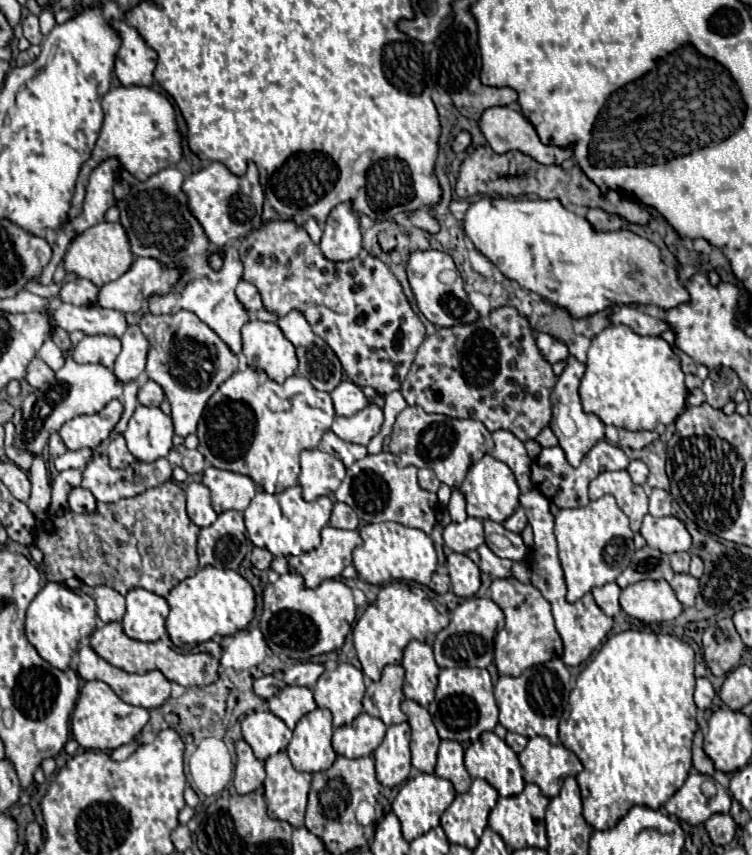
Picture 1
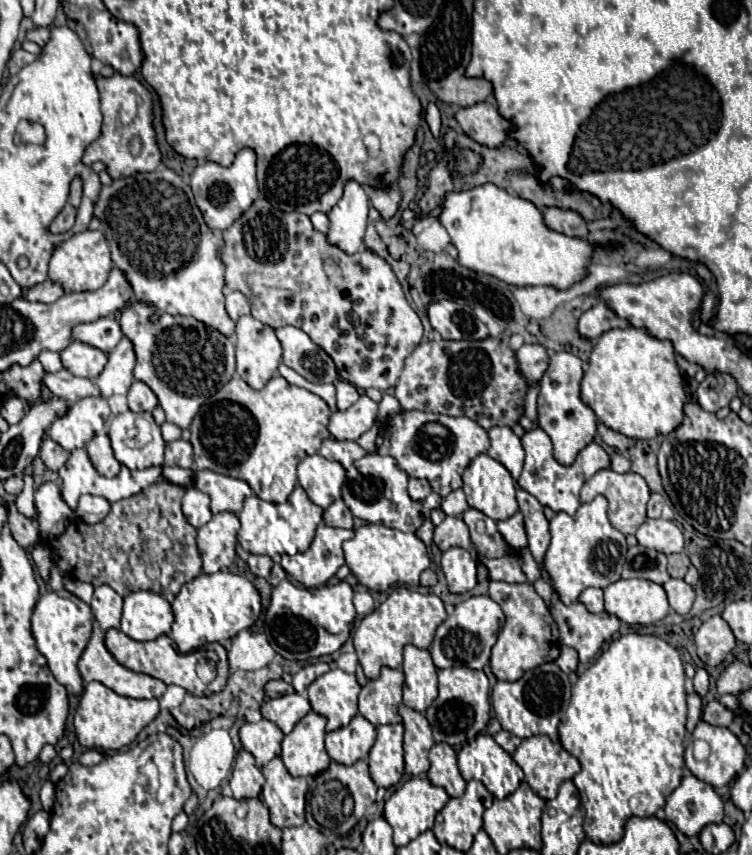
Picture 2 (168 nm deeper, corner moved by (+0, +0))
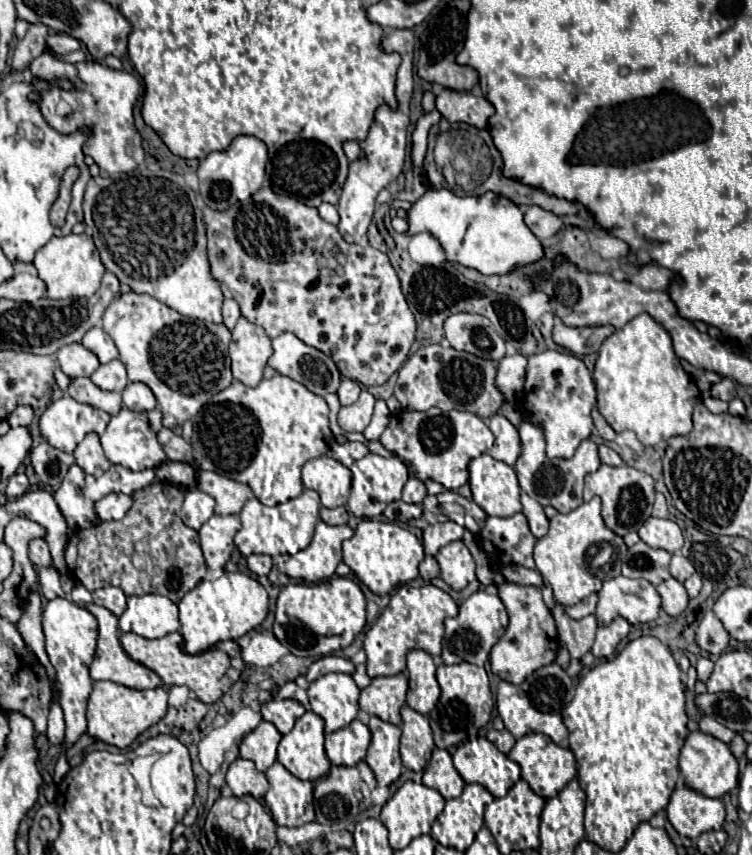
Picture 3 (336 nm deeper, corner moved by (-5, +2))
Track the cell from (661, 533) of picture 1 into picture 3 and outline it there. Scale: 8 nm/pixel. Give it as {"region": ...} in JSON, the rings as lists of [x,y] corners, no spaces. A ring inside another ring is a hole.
{"region":[[[655,516],[645,520],[645,524],[641,524],[639,538],[651,548],[663,548],[671,554],[683,548],[681,528],[671,520],[663,520],[663,518],[655,518]]]}

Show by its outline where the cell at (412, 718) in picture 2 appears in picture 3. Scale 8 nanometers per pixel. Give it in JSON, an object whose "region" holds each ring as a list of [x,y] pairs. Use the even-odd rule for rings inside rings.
{"region":[[[409,706],[401,708],[403,718],[403,736],[401,736],[401,758],[409,770],[423,772],[427,762],[431,760],[431,752],[435,748],[433,730],[429,718],[415,712]]]}

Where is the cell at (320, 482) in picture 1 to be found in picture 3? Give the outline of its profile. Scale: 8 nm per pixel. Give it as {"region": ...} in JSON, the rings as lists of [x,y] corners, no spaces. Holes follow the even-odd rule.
{"region":[[[319,456],[303,466],[303,486],[315,490],[325,508],[337,508],[347,504],[351,470],[329,456]]]}

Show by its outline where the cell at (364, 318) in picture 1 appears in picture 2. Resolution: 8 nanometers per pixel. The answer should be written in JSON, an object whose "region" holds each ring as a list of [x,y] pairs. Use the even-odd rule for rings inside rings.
{"region":[[[264,198],[252,202],[252,206],[222,232],[222,238],[224,246],[218,250],[218,256],[226,268],[226,286],[248,298],[250,314],[256,320],[272,330],[288,324],[304,330],[310,340],[334,360],[340,378],[356,388],[378,388],[384,392],[396,384],[404,360],[422,338],[422,322],[408,304],[402,286],[386,260],[372,250],[346,254],[330,244],[326,234],[318,232],[306,214],[276,210]],[[326,258],[332,258],[334,278],[328,276],[324,268]]]}

